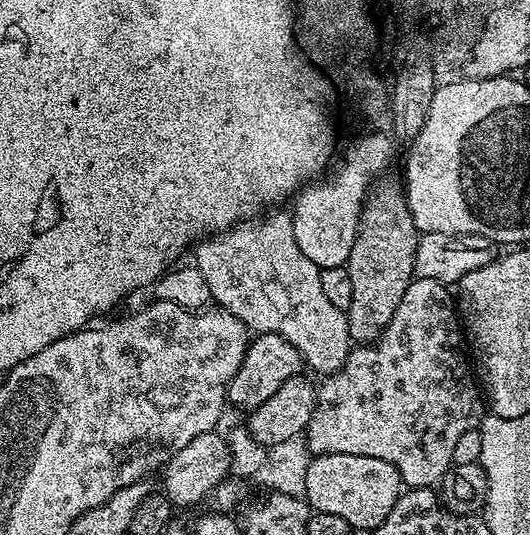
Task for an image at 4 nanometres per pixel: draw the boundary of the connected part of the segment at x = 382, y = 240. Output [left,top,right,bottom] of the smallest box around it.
[345,178,419,344]

